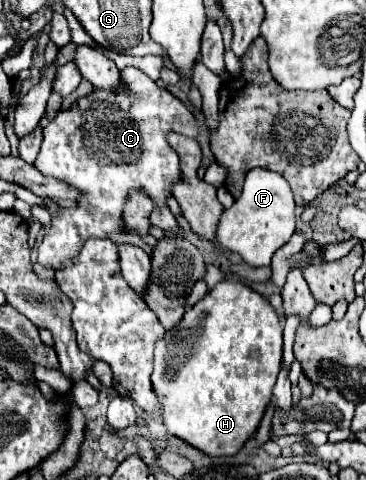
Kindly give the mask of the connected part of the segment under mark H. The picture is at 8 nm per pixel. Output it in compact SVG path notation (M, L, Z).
M219 281L199 303L195 303L177 329L165 333L155 349L153 387L163 397L163 423L167 431L211 457L235 455L255 433L271 401L271 391L281 369L283 327L273 305L237 281Z

